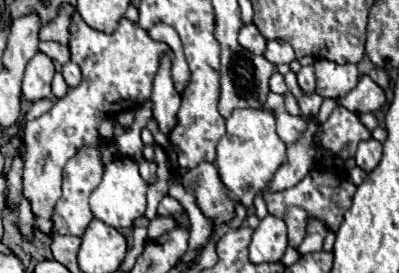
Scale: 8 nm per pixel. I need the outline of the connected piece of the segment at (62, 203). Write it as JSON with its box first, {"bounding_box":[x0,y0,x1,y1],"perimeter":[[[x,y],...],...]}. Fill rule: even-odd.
{"bounding_box":[54,147,104,235],"perimeter":[[[84,147],[80,149],[64,167],[62,177],[64,177],[64,185],[62,185],[62,197],[54,207],[54,231],[62,233],[62,235],[84,235],[88,223],[92,221],[92,211],[88,207],[88,197],[90,193],[98,187],[100,179],[104,173],[104,163],[102,163],[102,153],[98,149],[92,147]]]}

